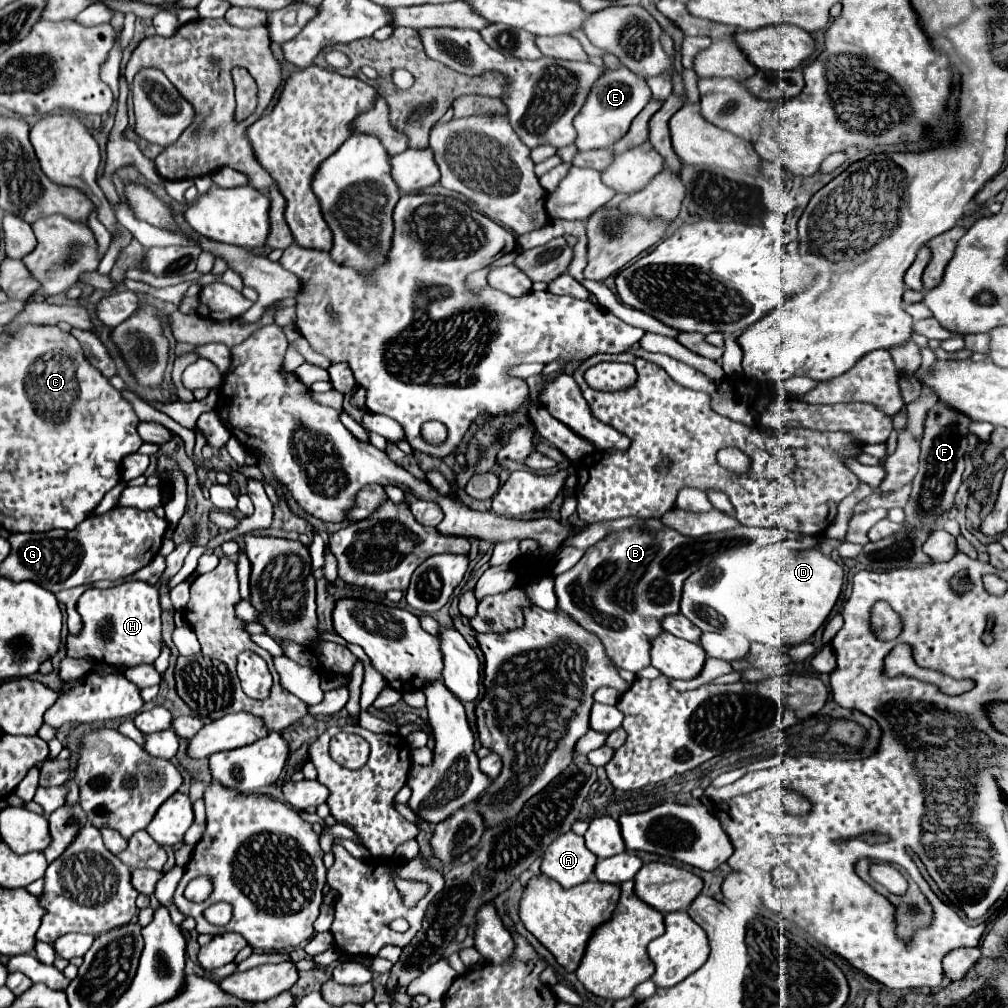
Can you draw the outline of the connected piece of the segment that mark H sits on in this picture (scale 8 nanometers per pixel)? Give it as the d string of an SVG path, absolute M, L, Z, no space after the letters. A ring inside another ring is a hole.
M125 581L111 589L87 589L75 603L83 619L79 635L67 635L65 653L71 659L93 659L109 665L135 667L155 663L161 651L159 591L143 581Z

